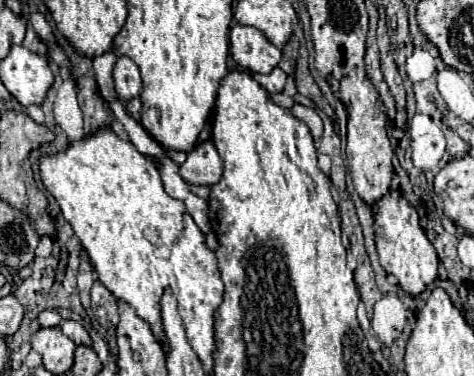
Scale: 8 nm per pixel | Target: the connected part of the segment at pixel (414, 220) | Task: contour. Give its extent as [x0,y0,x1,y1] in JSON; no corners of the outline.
[373,189,437,295]

